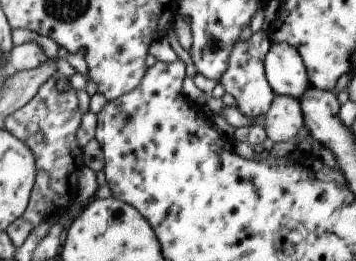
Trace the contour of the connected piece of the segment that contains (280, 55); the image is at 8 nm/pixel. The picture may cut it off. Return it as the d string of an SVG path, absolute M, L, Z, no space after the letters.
M273 42L264 60L267 81L277 95L300 98L313 84L299 53L287 43Z

